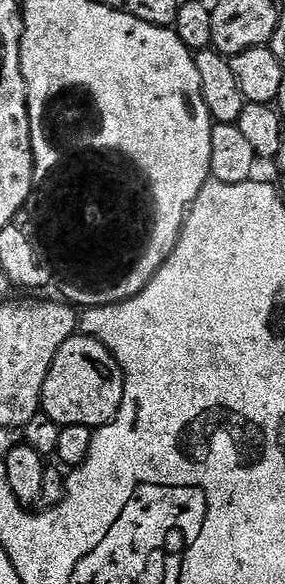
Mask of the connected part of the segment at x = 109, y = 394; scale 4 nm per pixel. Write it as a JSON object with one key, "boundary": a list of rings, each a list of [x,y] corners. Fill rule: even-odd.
{"boundary":[[[75,334],[56,354],[48,370],[42,391],[41,411],[52,423],[59,426],[71,424],[97,430],[110,423],[120,410],[126,376],[116,358],[93,336]]]}

